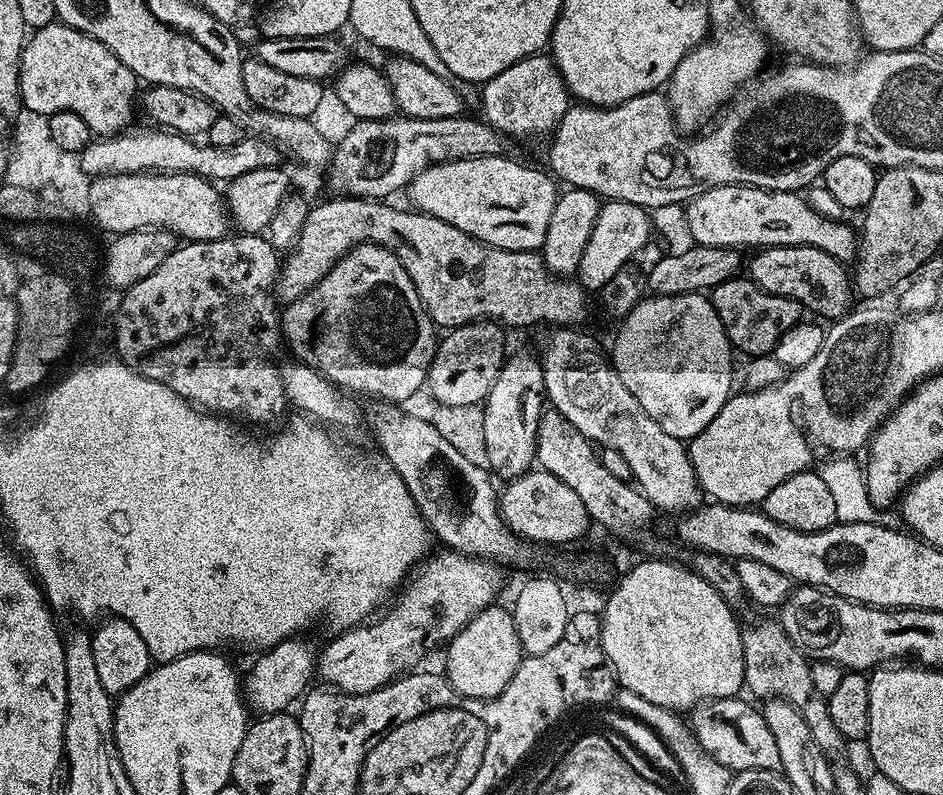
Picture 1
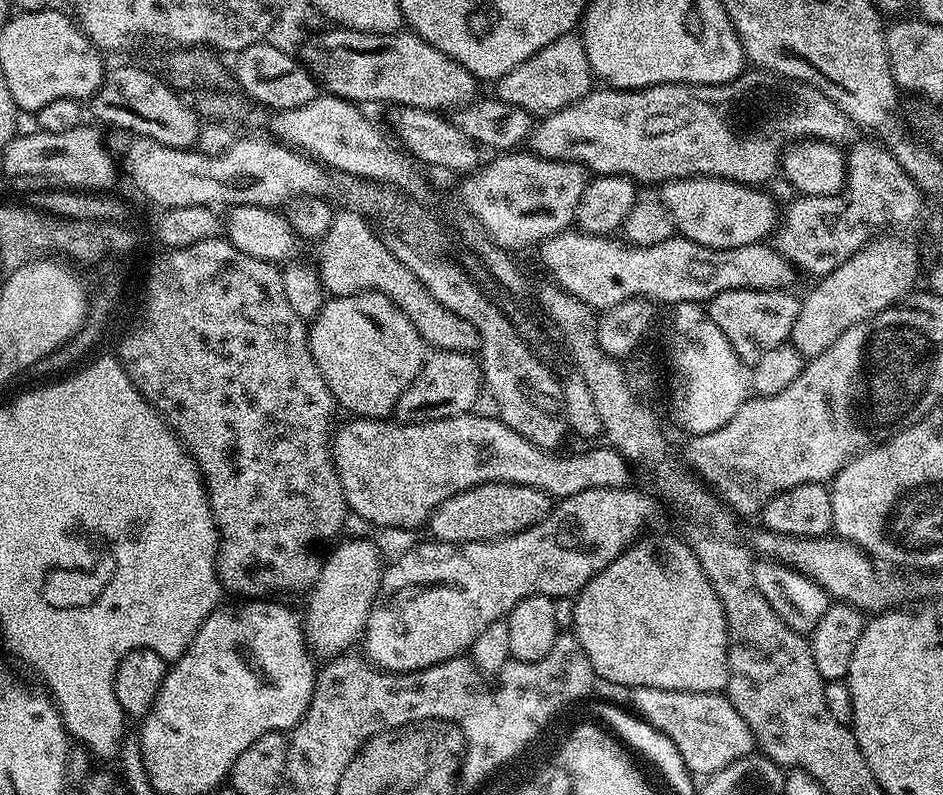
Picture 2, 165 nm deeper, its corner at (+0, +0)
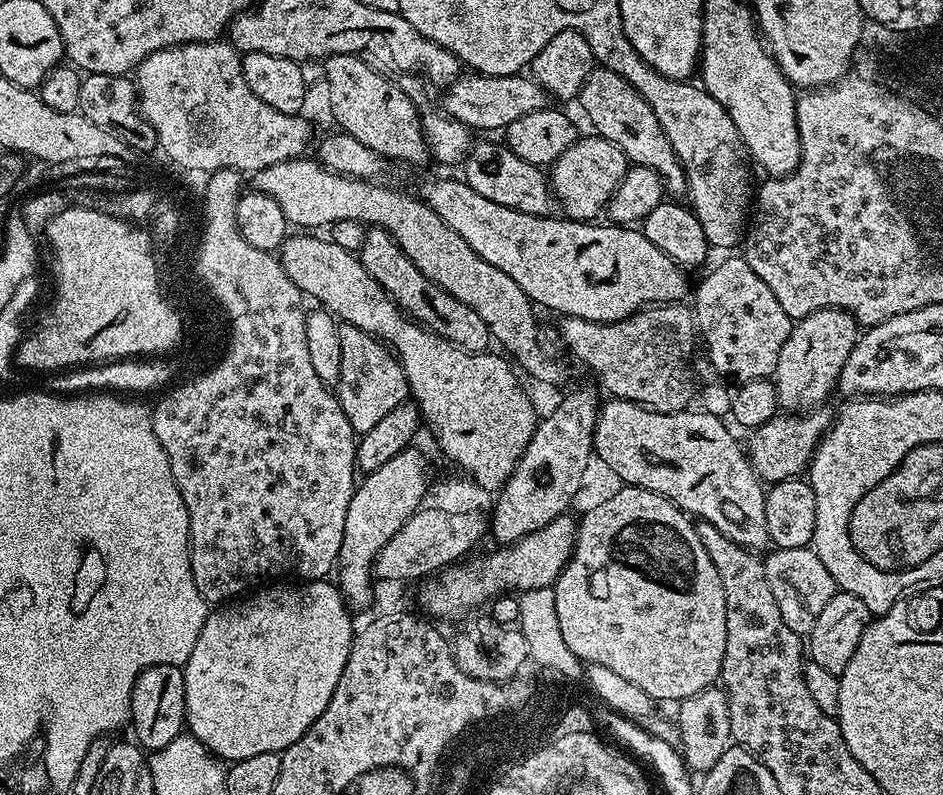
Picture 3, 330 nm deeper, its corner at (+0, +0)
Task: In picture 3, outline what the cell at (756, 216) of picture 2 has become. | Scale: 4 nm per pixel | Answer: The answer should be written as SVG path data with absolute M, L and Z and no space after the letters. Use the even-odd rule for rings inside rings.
M603 66L593 67L592 73L588 75L580 91L579 104L581 110L588 115L589 122L596 127L593 128L595 135L614 142L622 150L622 154L626 154L629 165L650 166L650 170L654 170L663 178L669 197L680 198L680 195L684 196L687 193L688 177L684 167L680 165L680 159L676 157L674 146L670 144L670 138L662 130L650 102L646 102L646 98L642 98L642 94L638 94L638 90L634 90L634 86L630 86L630 82L626 78L622 78L622 74L614 74L614 70Z

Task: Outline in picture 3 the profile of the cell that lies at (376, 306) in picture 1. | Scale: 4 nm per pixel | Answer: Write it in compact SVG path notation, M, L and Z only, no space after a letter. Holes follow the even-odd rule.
M349 327L343 341L340 379L334 384L334 395L342 406L342 414L350 418L350 426L357 434L373 429L399 404L409 399L408 379L404 367L395 355L376 337Z

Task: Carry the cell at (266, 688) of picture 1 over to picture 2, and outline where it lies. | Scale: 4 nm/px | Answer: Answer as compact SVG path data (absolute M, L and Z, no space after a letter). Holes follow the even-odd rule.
M343 540L327 553L322 574L318 574L318 582L307 593L308 609L302 612L308 651L324 662L333 656L345 655L351 649L348 647L363 637L368 615L380 593L382 563L379 550L368 540Z

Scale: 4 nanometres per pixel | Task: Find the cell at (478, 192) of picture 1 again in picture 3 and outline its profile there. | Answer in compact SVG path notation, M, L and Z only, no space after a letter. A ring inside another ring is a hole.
M589 134L579 138L557 158L550 168L550 183L555 199L564 203L563 215L570 220L592 222L608 207L608 200L618 190L630 165L626 154L606 138Z

